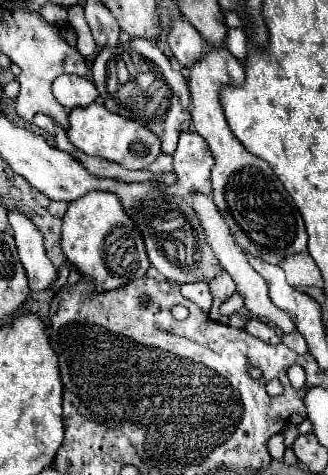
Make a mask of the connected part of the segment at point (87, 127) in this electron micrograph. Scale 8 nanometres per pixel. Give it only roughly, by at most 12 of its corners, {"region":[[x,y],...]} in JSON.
{"region":[[102,104],[70,112],[70,142],[128,170],[160,156],[160,138]]}

